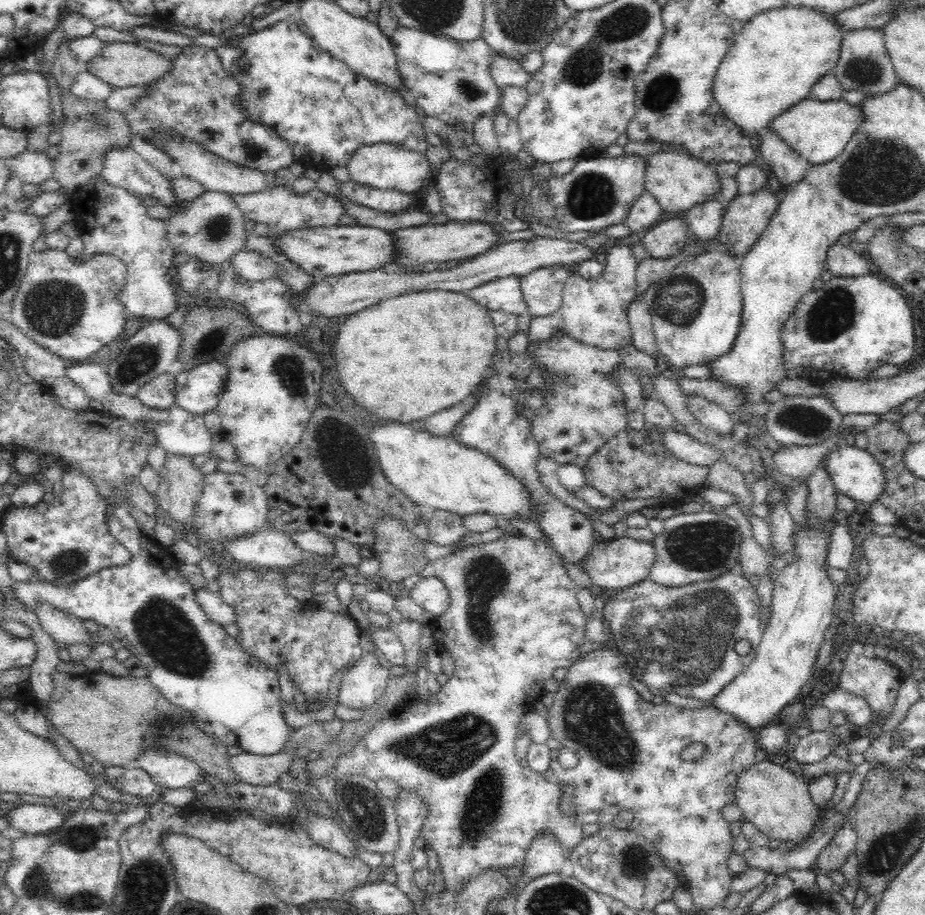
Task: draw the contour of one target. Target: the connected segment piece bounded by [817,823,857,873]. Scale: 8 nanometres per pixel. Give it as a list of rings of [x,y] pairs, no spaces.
[[[848,823],[842,824],[840,830],[836,830],[832,842],[826,844],[826,848],[822,848],[822,852],[818,854],[817,868],[824,873],[840,870],[848,856],[855,852],[856,838],[854,828]]]

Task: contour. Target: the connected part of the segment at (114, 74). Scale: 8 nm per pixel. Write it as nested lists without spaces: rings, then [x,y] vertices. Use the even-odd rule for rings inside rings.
[[[110,41],[106,42],[102,50],[84,66],[92,74],[100,77],[105,83],[118,88],[126,86],[142,86],[156,82],[164,74],[172,70],[172,58],[138,45],[134,42]]]

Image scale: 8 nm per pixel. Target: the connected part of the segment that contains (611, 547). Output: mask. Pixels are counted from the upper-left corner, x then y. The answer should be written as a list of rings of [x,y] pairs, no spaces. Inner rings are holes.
[[[617,536],[610,540],[597,539],[591,551],[583,558],[581,569],[592,579],[593,585],[615,591],[648,578],[654,561],[655,550],[651,542]]]

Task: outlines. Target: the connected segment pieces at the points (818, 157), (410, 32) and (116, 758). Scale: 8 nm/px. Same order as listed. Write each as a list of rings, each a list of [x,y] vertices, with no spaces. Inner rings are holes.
[[[806,98],[771,120],[767,130],[771,130],[807,161],[819,165],[836,158],[845,149],[862,119],[859,105],[850,105],[846,100],[822,102]]]
[[[398,26],[391,41],[405,90],[414,95],[416,108],[423,115],[472,131],[474,121],[480,115],[490,115],[500,108],[501,88],[489,71],[491,50],[481,36],[471,41],[457,41],[447,36]]]
[[[55,670],[53,673],[53,684],[55,687],[52,701],[48,707],[40,707],[48,724],[56,728],[80,754],[88,752],[94,756],[95,760],[102,766],[127,767],[134,765],[135,758],[148,747],[164,747],[168,751],[195,762],[208,777],[215,782],[235,783],[239,778],[234,774],[229,765],[230,756],[222,741],[217,740],[213,735],[208,735],[198,728],[194,723],[194,718],[187,710],[174,706],[170,701],[166,701],[164,695],[148,681],[148,676],[122,677],[113,676],[104,672],[94,674],[94,682],[88,678],[71,678],[65,673]]]

